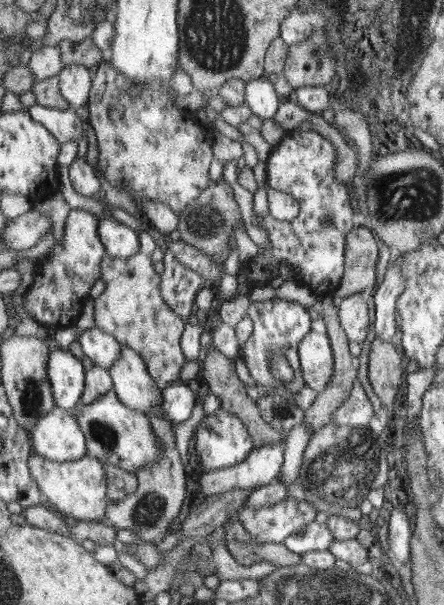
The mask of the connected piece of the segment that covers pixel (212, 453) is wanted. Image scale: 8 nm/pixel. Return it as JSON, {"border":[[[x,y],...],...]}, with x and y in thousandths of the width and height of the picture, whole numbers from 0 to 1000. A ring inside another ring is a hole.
{"border":[[[491,676],[475,688],[462,688],[444,704],[437,719],[437,739],[441,740],[441,762],[450,765],[459,779],[514,774],[532,765],[543,765],[559,757],[568,742],[581,742],[572,724],[559,716],[552,701],[534,688],[523,688],[518,679]]]}

